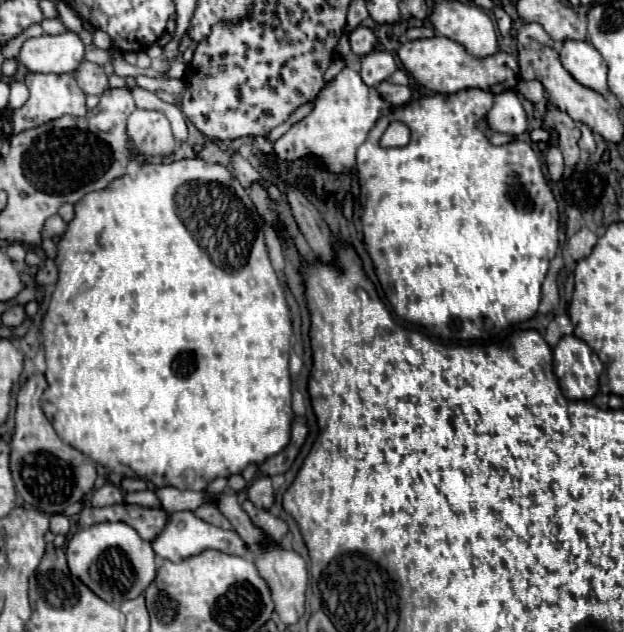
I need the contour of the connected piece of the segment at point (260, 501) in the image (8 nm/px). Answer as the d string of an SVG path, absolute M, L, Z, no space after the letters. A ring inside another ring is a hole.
M259 476L257 480L251 482L251 486L247 488L247 494L249 494L249 500L257 506L257 508L263 508L263 510L269 510L273 506L273 486L271 486L271 478L269 476Z

